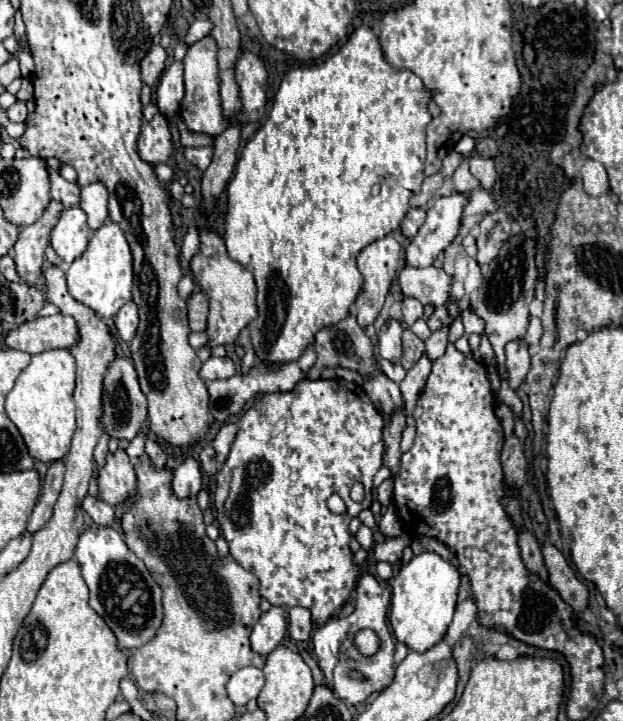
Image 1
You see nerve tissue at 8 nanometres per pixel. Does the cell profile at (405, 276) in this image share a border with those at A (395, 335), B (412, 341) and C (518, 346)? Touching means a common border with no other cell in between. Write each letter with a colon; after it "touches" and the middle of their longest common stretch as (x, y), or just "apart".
A: apart
B: apart
C: apart

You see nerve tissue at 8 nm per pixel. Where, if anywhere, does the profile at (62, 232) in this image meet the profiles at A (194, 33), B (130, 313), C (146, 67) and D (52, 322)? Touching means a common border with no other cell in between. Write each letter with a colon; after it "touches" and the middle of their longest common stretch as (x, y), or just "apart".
A: apart
B: apart
C: apart
D: apart

